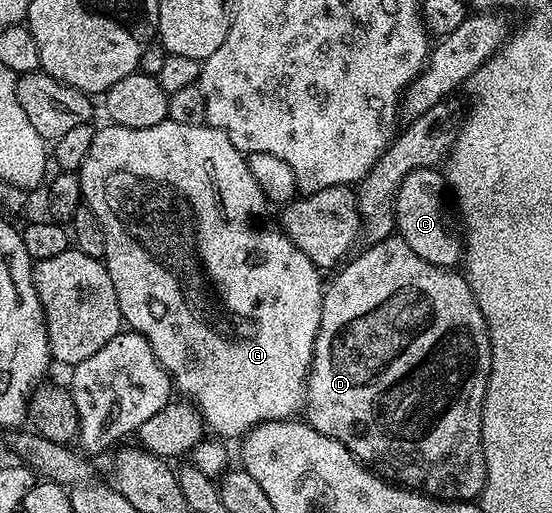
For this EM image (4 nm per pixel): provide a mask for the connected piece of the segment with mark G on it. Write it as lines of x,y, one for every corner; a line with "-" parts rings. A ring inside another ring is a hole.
162,120
157,126
130,128
120,124
108,123
107,128
100,127
93,138
93,146
77,173
81,182
81,194
86,207
97,214
105,230
105,263
109,278
113,278
113,290
117,290
117,306
121,306
126,327
132,332
139,332
151,343
159,365
171,376
171,383
180,397
186,398
199,409
204,425
211,428
216,437
242,438
251,429
265,422
290,420
304,411
307,399
307,376
311,372
313,350
317,330
321,326
321,308
325,280
322,280
320,269
316,268
301,249
295,245
278,223
267,217
269,202
257,186
257,178
249,174
247,156
229,142
221,130
210,124
181,126
181,122

